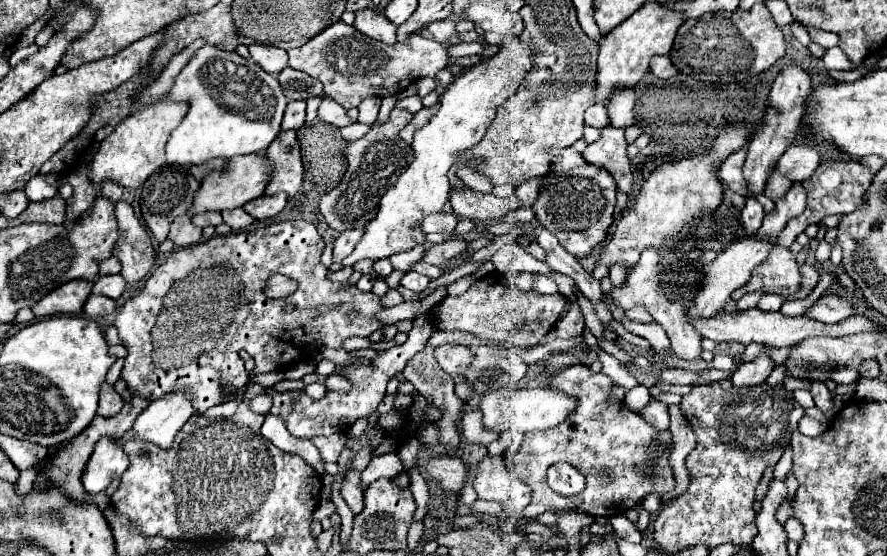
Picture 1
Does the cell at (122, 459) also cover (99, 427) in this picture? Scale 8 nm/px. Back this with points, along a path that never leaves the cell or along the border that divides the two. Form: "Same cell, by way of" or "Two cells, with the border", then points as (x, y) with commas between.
Two cells, with the border (83, 473), (86, 469), (86, 466), (88, 465), (88, 460), (90, 460), (90, 456), (94, 451), (94, 446), (102, 438), (108, 437), (116, 441)

